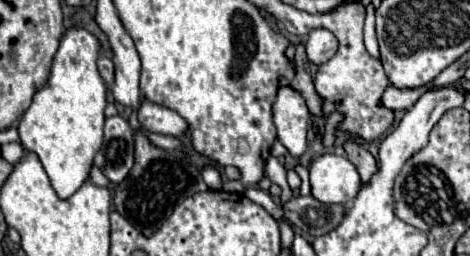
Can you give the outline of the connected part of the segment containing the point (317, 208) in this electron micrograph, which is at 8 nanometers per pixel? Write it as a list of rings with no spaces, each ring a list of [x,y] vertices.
[[[298,196],[290,198],[284,206],[284,220],[306,238],[324,236],[330,230],[334,230],[346,212],[346,206],[342,204],[322,204],[312,196]]]

